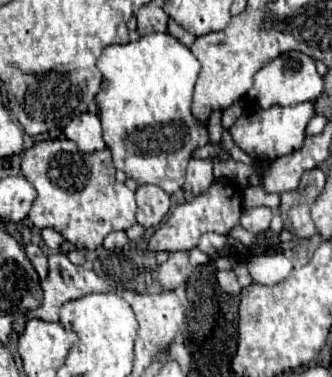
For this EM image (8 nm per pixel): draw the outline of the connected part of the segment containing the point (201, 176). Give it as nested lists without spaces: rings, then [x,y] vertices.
[[[191,158],[187,166],[187,178],[185,178],[184,190],[191,191],[195,196],[203,194],[213,184],[213,166],[209,160]]]

